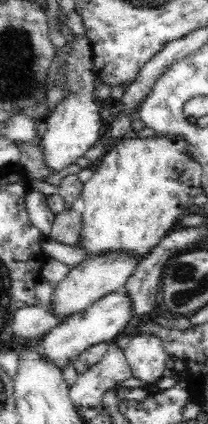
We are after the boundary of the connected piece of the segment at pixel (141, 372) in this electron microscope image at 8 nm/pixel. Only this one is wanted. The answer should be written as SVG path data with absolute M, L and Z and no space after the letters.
M135 334L124 350L132 376L143 384L151 385L161 376L168 374L168 354L162 340L150 334Z

